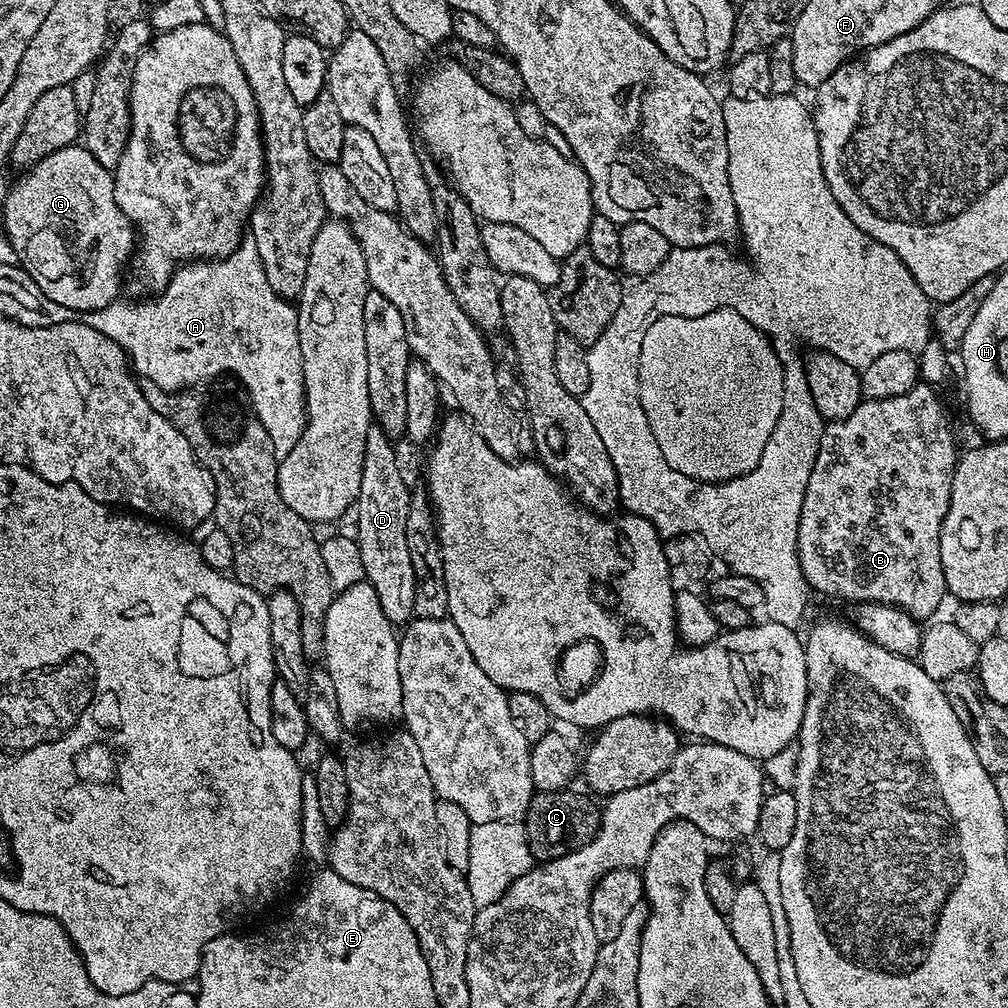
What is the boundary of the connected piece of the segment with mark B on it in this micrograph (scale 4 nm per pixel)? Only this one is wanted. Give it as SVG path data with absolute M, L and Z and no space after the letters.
M919 382L908 393L900 394L898 397L885 400L861 399L860 405L851 409L846 418L830 420L824 424L818 454L814 458L814 470L810 470L810 482L806 482L806 490L802 498L802 514L798 522L798 562L813 593L821 592L824 596L837 596L840 600L852 600L851 602L861 604L866 602L889 604L910 613L915 620L921 622L937 615L935 612L939 610L944 596L946 597L940 535L946 510L950 510L950 490L958 451L956 452L956 436L952 433L952 420L948 417L948 412L936 392L939 391L933 385Z

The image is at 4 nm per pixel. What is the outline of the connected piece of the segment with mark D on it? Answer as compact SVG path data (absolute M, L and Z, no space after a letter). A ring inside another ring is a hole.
M375 422L366 430L362 486L358 490L354 505L357 532L355 535L361 550L364 580L374 586L378 602L382 602L382 610L386 610L386 618L390 618L394 626L404 626L413 619L416 593L414 562L410 560L410 546L406 542L406 514L412 492L400 473L400 464L396 461L392 444L393 441Z

